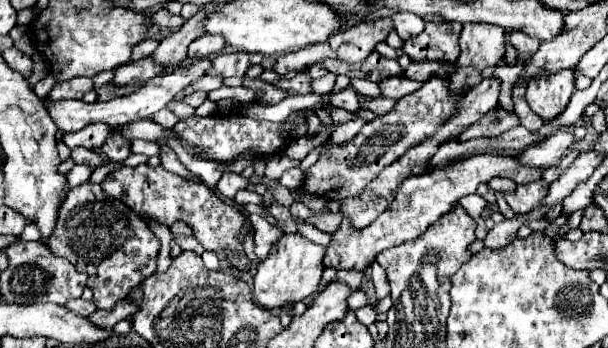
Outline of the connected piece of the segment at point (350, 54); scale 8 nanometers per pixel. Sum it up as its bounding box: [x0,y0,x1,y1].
[306,17,394,63]

